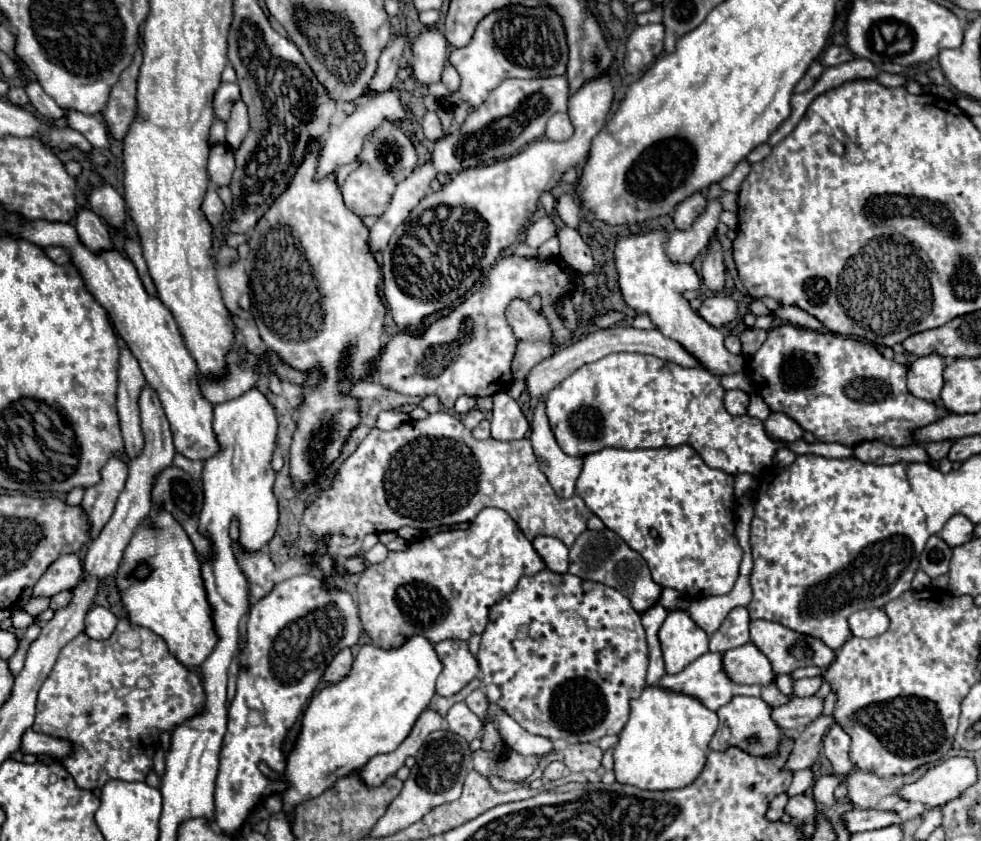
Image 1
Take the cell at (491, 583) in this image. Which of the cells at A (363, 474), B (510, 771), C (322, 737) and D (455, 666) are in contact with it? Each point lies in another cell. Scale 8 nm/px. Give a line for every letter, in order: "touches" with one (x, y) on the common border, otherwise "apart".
A: touches (509, 516)
B: apart
C: touches (403, 641)
D: touches (452, 638)

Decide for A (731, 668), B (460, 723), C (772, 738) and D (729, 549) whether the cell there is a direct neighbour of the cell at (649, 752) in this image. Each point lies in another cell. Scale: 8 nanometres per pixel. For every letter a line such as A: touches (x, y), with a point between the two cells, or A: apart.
A: apart
B: apart
C: touches (715, 731)
D: apart

